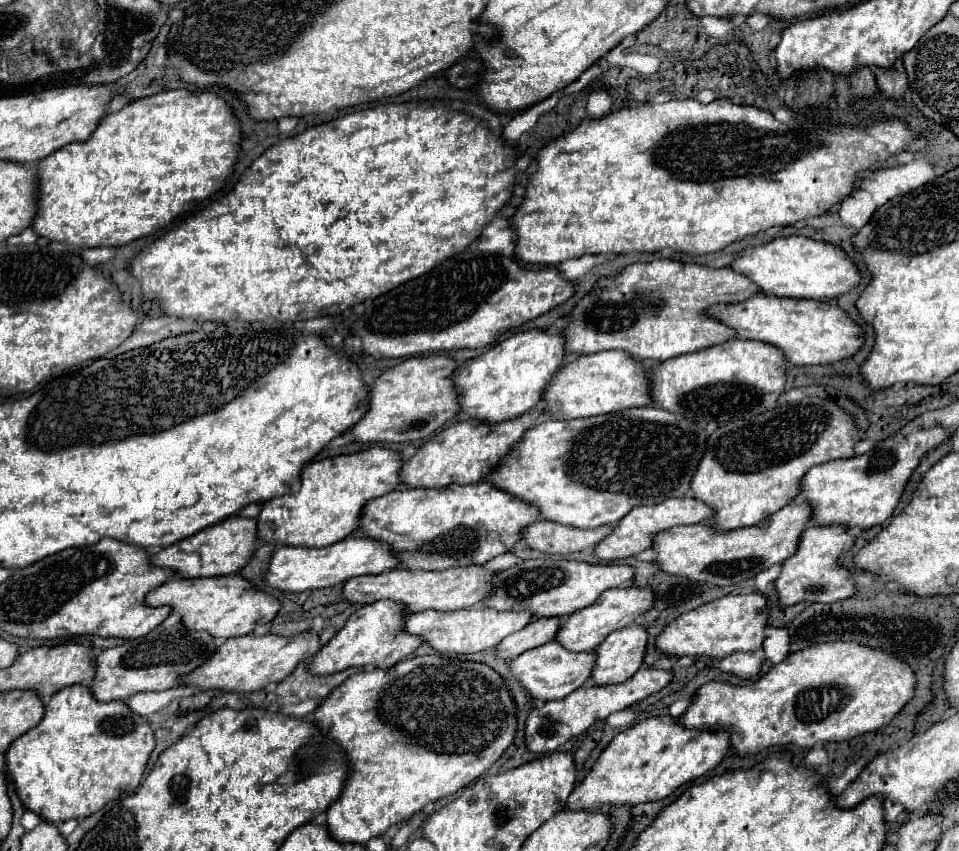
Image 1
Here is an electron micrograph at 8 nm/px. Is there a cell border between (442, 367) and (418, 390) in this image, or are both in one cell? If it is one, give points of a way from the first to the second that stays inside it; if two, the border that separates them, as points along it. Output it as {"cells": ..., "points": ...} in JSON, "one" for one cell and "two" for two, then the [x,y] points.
{"cells":"one","points":[[432,378]]}

